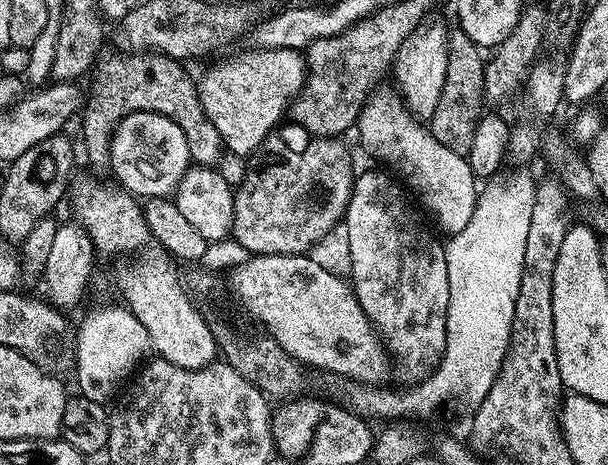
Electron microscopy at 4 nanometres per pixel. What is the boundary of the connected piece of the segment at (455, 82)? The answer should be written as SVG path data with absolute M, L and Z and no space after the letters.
M450 30L448 40L448 76L444 76L444 92L440 92L440 104L428 119L428 129L432 137L444 144L445 148L469 155L472 138L476 136L479 120L484 117L482 102L487 101L485 92L485 68L487 59L475 42L468 40L463 30Z

